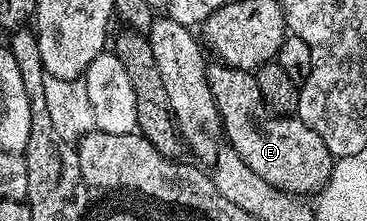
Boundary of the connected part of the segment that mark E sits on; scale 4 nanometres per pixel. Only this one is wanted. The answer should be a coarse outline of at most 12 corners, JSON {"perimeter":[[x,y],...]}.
{"perimeter":[[250,71],[207,80],[237,157],[300,197],[336,158],[297,117],[273,117]]}

